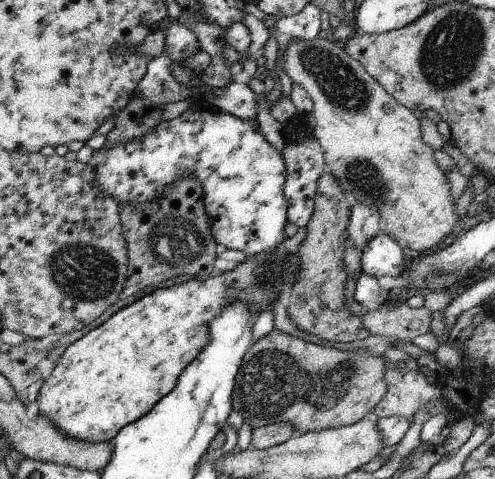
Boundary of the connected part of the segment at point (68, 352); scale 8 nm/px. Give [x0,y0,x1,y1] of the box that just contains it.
[36,246,299,442]

